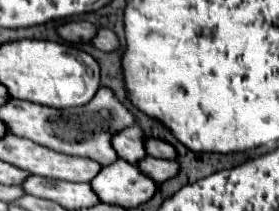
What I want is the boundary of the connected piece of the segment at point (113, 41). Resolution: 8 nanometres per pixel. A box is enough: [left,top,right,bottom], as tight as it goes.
[91,27,119,51]

